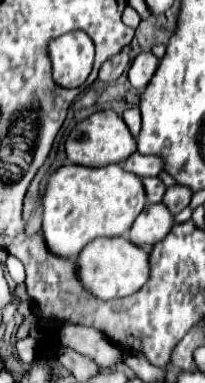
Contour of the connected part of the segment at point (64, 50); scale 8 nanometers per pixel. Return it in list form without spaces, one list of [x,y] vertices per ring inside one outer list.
[[[82,30],[58,36],[48,44],[52,61],[52,76],[64,88],[82,85],[92,71],[95,47],[90,36]]]

